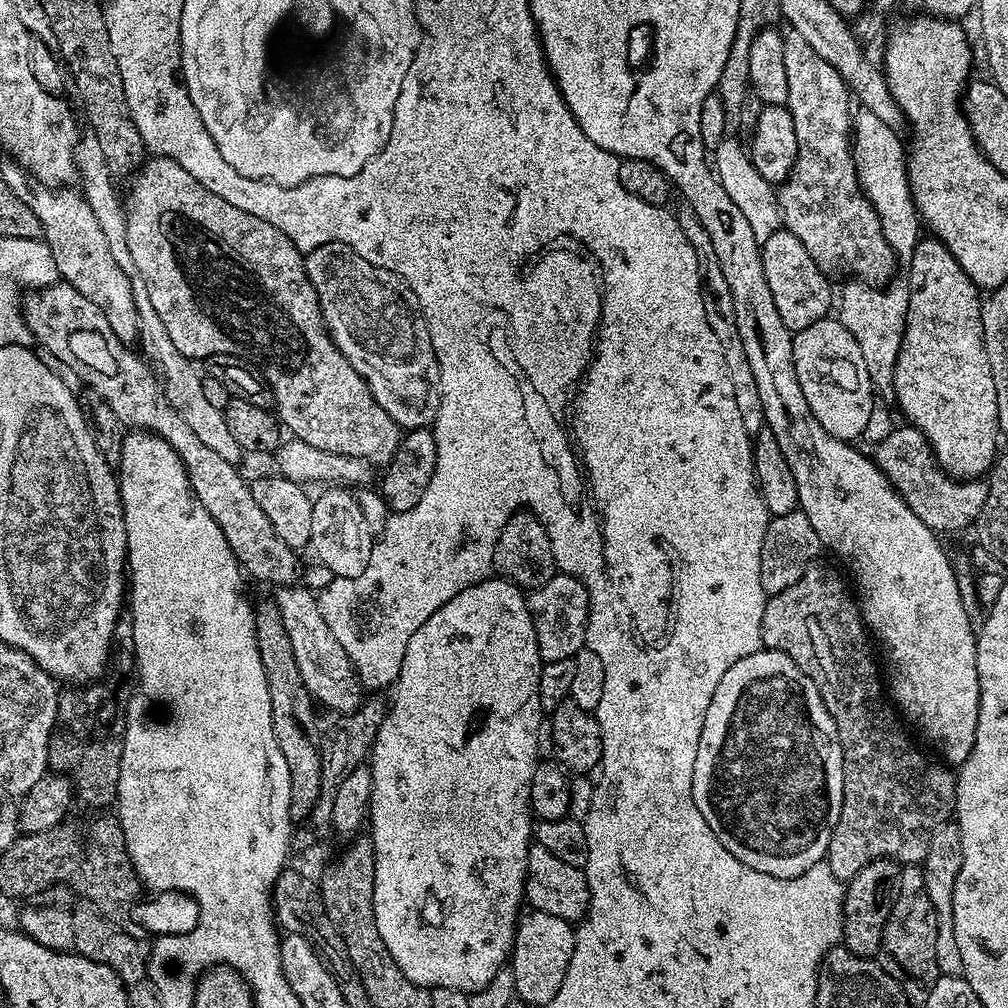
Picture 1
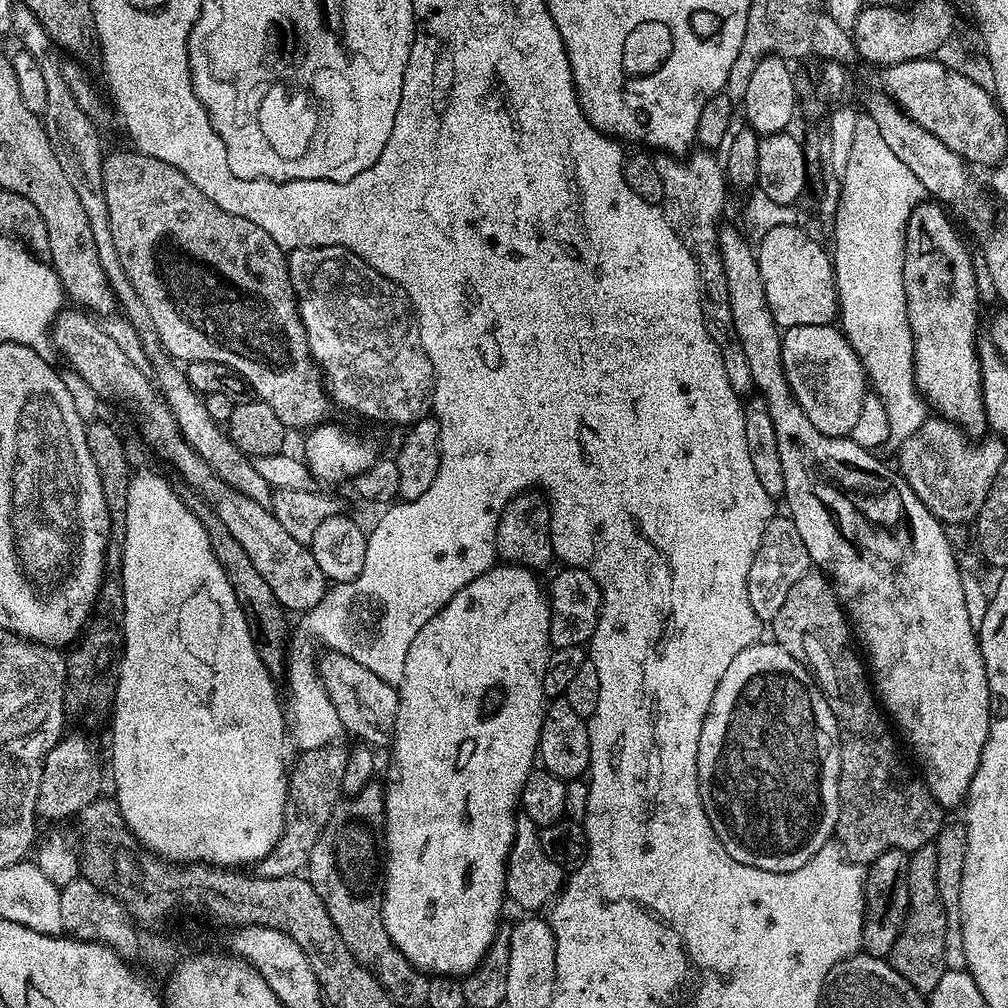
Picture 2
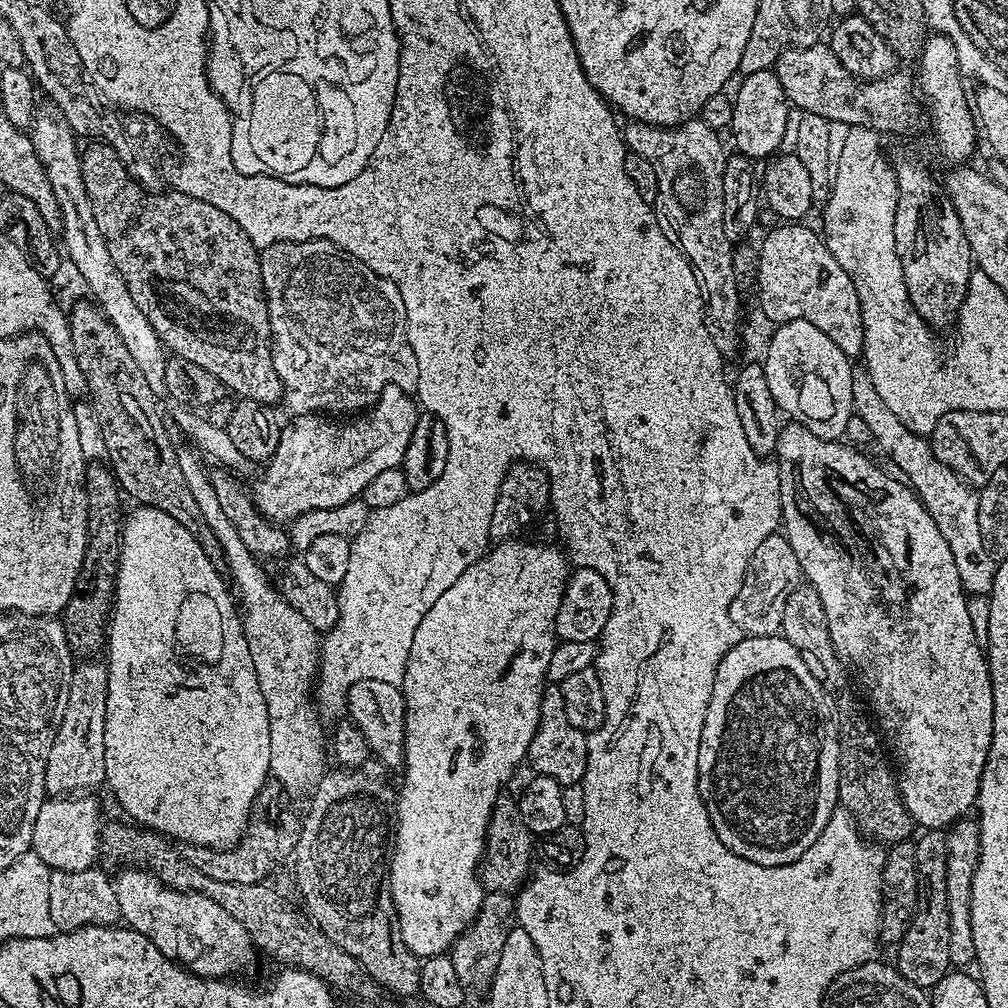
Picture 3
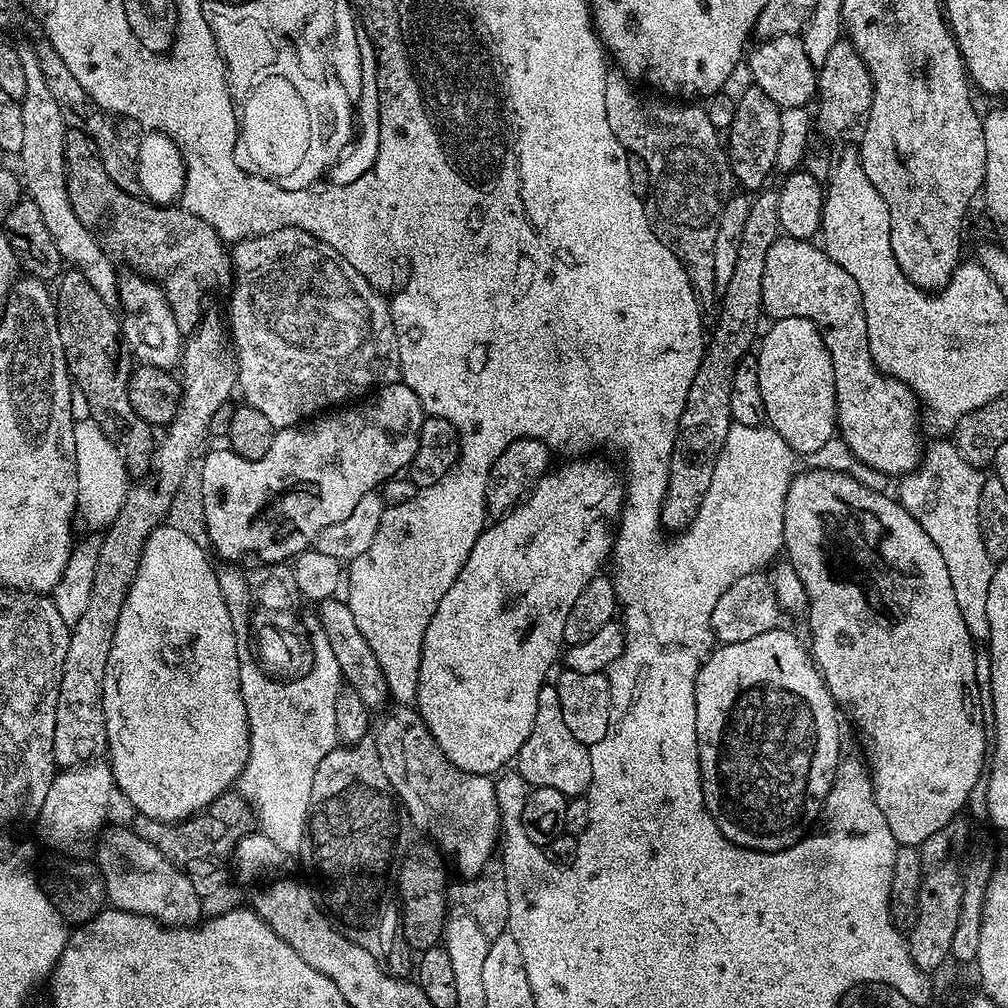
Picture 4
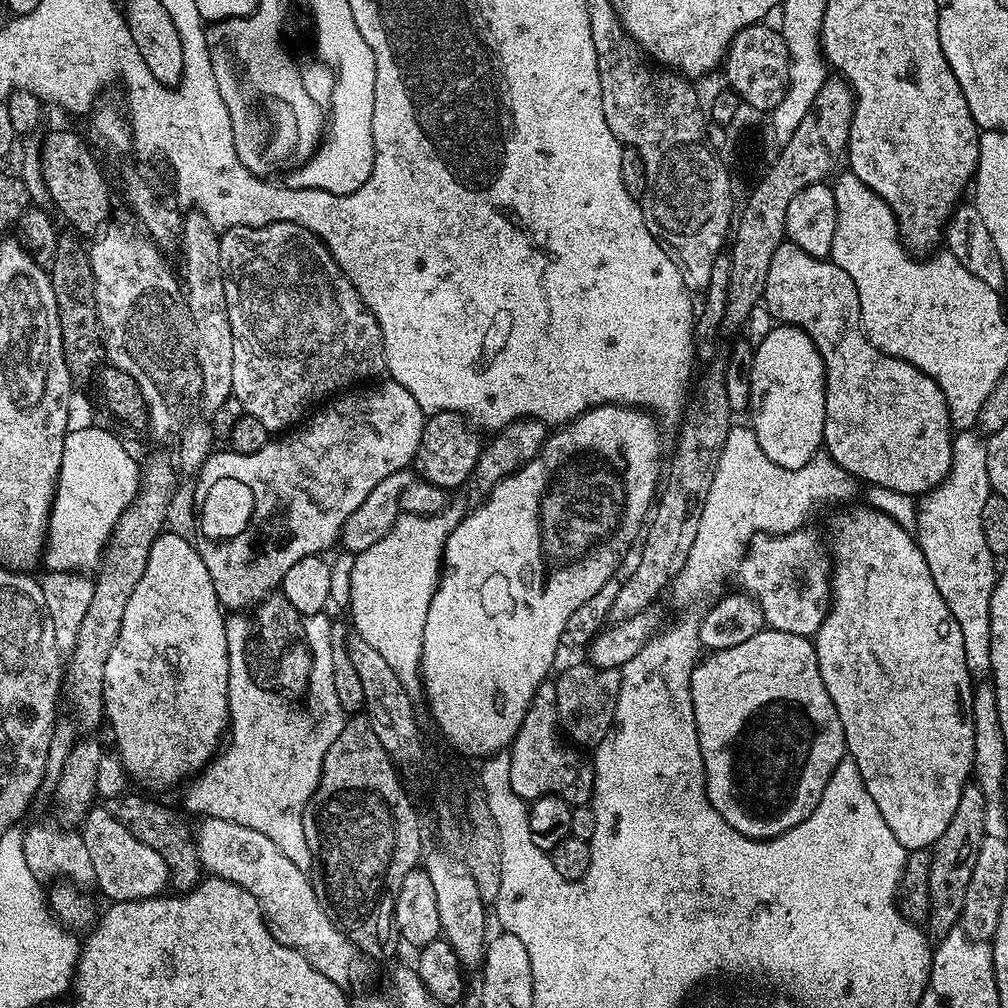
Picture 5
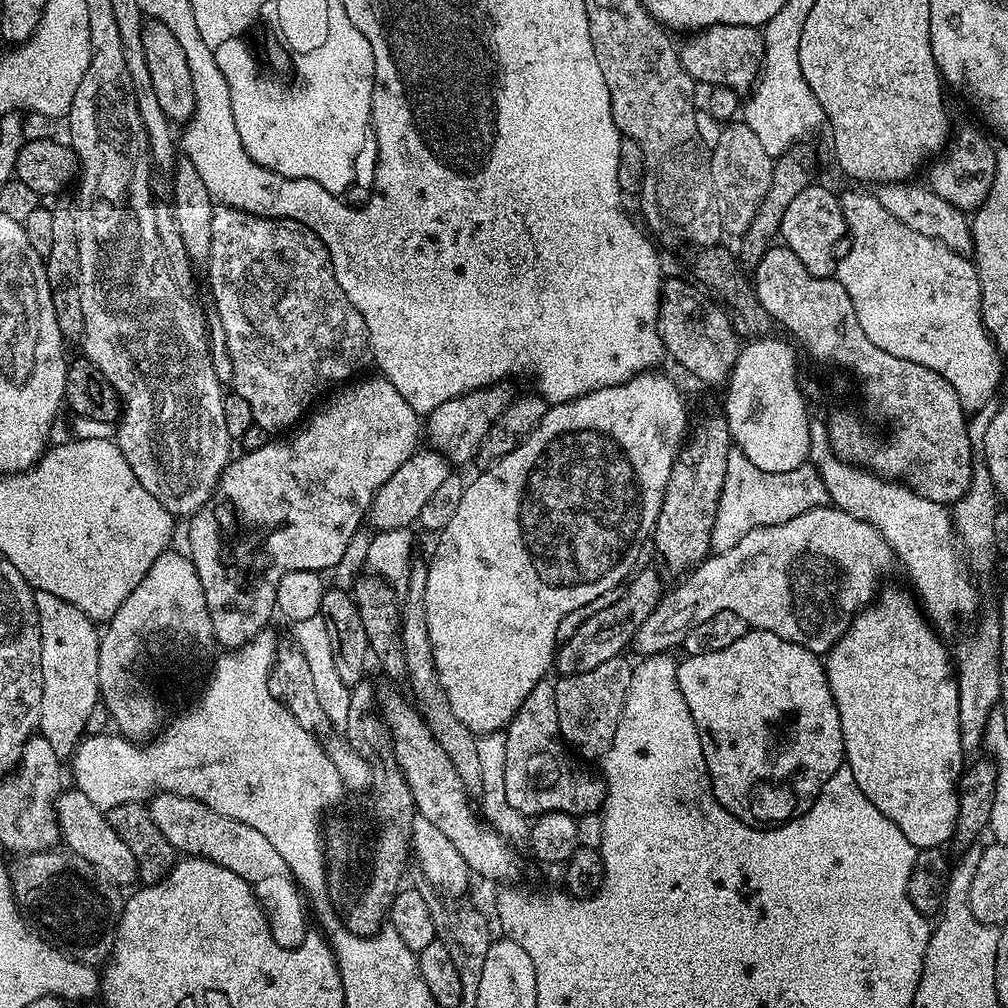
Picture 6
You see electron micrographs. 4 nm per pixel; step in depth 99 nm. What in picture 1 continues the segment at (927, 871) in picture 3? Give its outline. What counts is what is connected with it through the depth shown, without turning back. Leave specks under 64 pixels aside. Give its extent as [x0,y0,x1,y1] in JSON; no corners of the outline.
[879,864,941,1006]

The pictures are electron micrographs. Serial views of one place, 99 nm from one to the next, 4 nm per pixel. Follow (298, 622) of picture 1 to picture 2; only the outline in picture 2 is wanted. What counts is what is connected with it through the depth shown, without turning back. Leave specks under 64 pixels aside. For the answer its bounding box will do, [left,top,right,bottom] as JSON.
[318,651,400,749]

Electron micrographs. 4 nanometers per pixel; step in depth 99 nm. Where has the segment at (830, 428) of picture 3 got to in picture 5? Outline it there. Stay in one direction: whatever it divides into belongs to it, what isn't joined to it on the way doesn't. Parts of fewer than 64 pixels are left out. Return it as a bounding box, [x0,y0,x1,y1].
[747,323,826,470]

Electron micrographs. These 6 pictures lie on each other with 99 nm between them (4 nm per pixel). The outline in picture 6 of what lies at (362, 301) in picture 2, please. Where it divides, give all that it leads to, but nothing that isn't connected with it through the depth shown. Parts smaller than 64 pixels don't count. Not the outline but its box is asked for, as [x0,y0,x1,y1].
[206,207,369,434]

